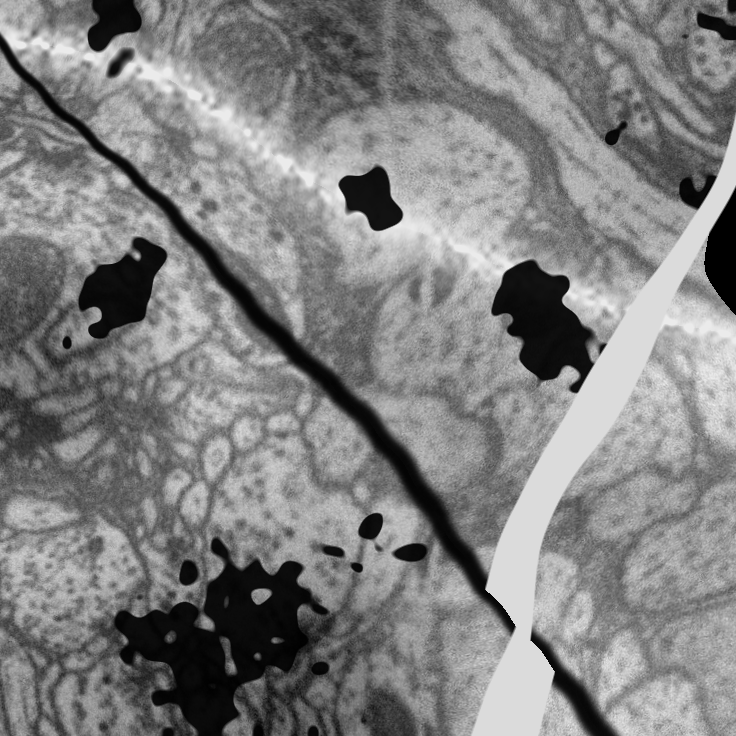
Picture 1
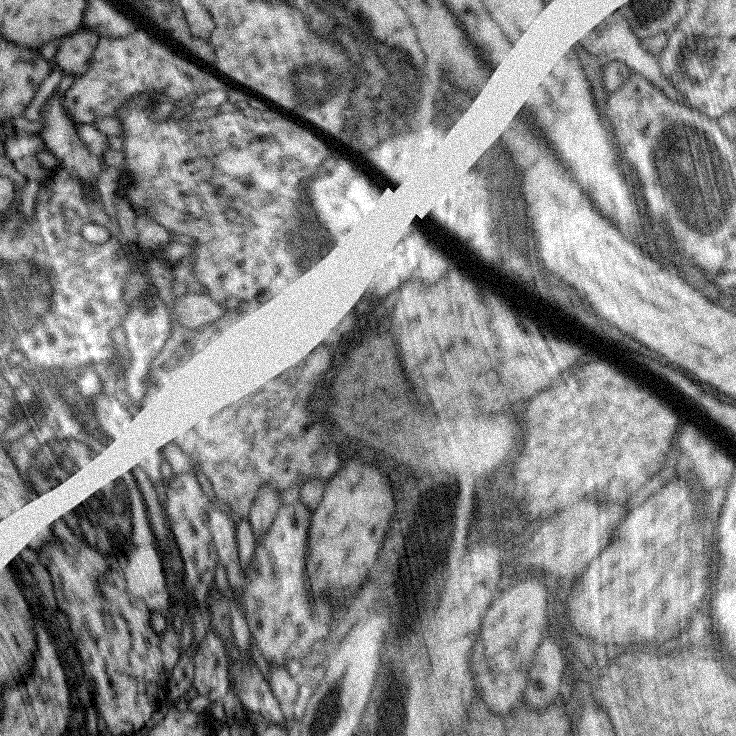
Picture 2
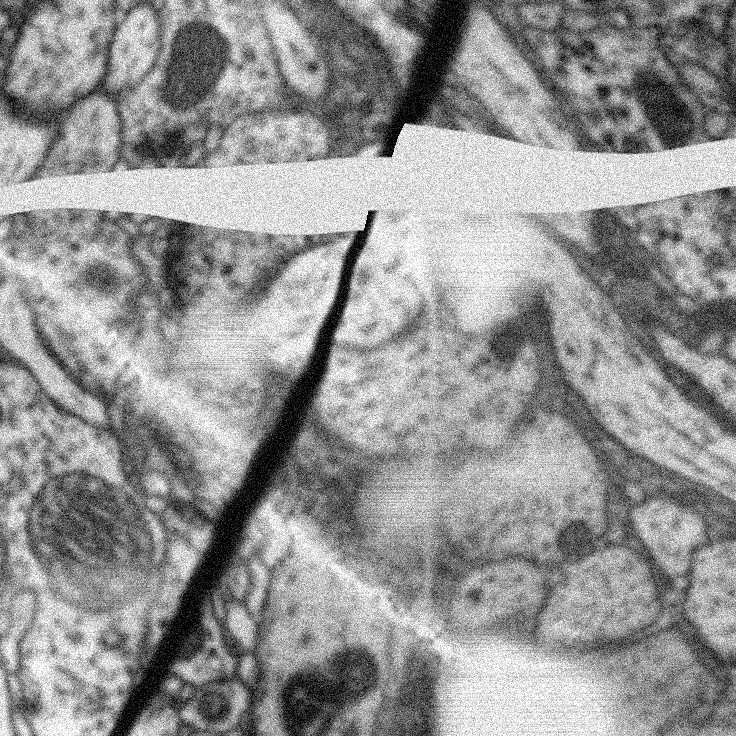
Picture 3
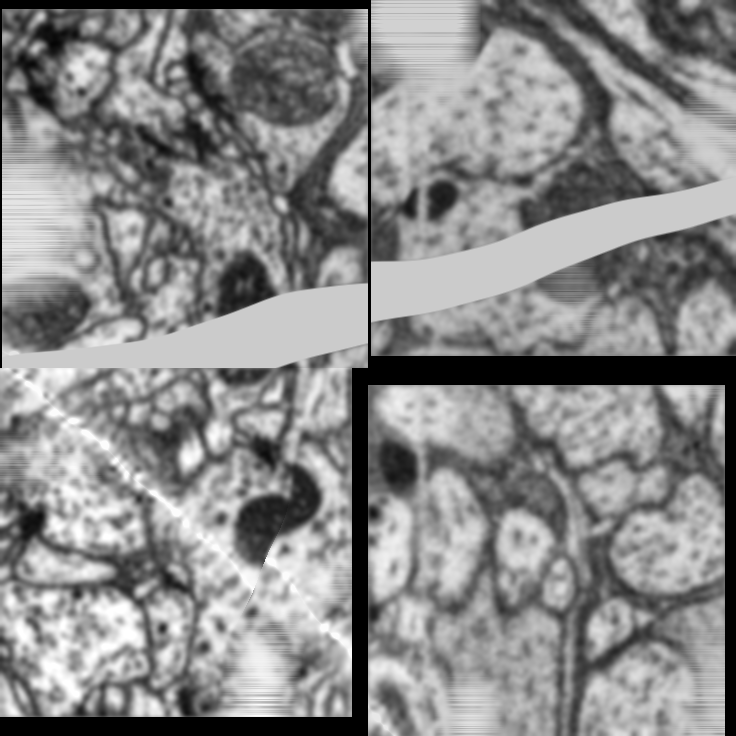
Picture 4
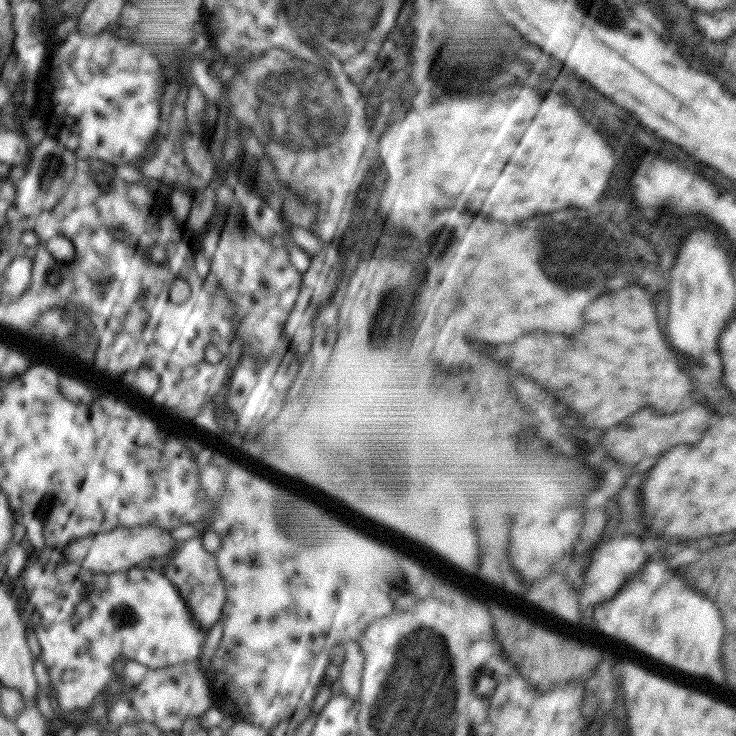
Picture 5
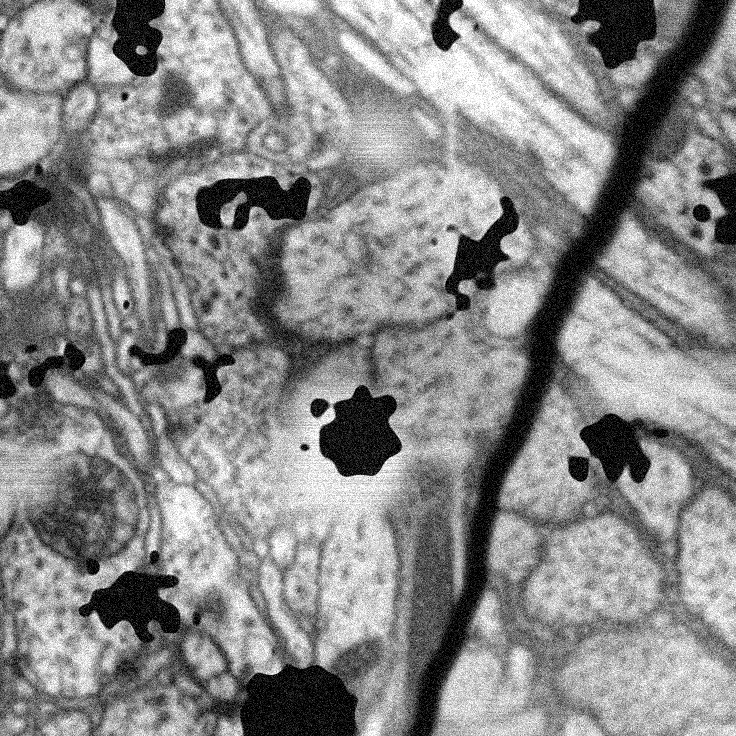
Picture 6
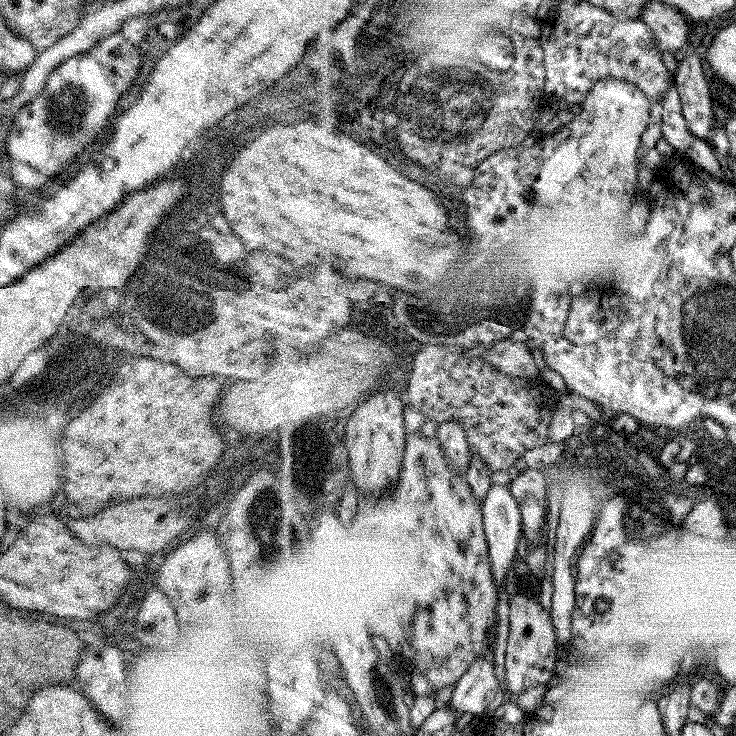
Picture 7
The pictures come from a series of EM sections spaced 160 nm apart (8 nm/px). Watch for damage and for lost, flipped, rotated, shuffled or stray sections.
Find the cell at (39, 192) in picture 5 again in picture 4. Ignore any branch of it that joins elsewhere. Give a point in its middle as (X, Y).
(41, 129)

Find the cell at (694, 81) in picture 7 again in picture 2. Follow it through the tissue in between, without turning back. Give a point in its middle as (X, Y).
(61, 137)

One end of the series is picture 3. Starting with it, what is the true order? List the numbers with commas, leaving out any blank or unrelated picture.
3, 6, 2, 7, 1, 4, 5

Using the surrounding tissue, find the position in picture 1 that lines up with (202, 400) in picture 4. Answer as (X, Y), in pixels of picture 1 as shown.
(228, 366)

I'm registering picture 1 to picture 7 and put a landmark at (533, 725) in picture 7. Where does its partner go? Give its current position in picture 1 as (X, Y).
(168, 680)

